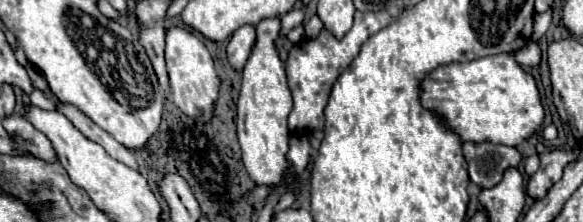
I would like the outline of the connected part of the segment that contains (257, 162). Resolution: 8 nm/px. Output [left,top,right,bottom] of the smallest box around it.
[237,18,293,186]

